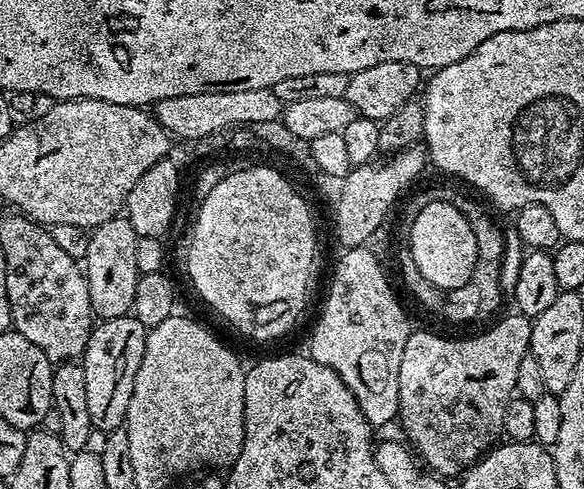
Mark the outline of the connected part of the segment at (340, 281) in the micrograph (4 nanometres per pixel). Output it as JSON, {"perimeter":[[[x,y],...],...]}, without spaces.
{"perimeter":[[[366,245],[342,251],[330,277],[322,314],[310,333],[308,355],[344,379],[371,426],[386,425],[397,418],[400,359],[411,332],[410,317],[398,302],[377,255]]]}

